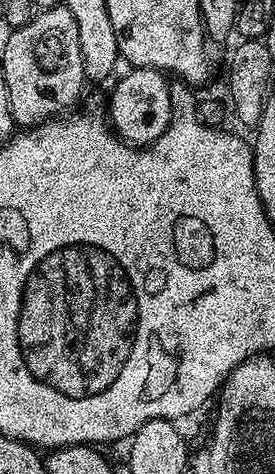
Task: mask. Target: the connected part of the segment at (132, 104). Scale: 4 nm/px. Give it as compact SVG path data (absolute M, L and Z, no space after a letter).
M138 66L121 78L116 78L112 99L108 102L107 121L117 138L134 146L150 146L170 124L170 86L164 71L153 66Z

